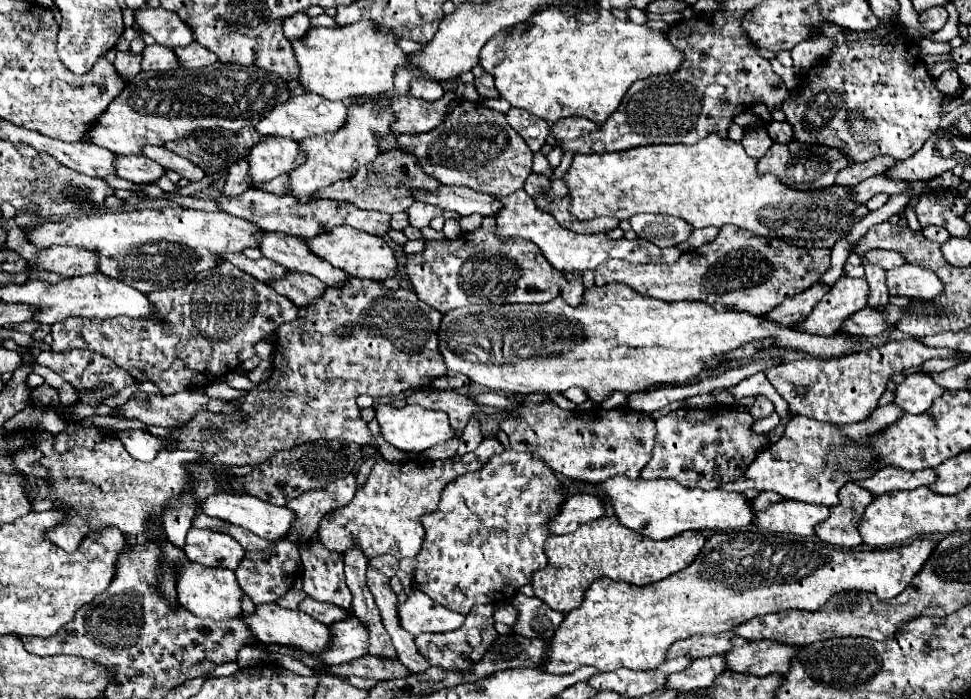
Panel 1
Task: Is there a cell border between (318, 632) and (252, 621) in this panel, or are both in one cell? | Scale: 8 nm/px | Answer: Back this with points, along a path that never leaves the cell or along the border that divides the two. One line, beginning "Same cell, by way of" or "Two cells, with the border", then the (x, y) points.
Same cell, by way of (316, 630), (278, 626)

